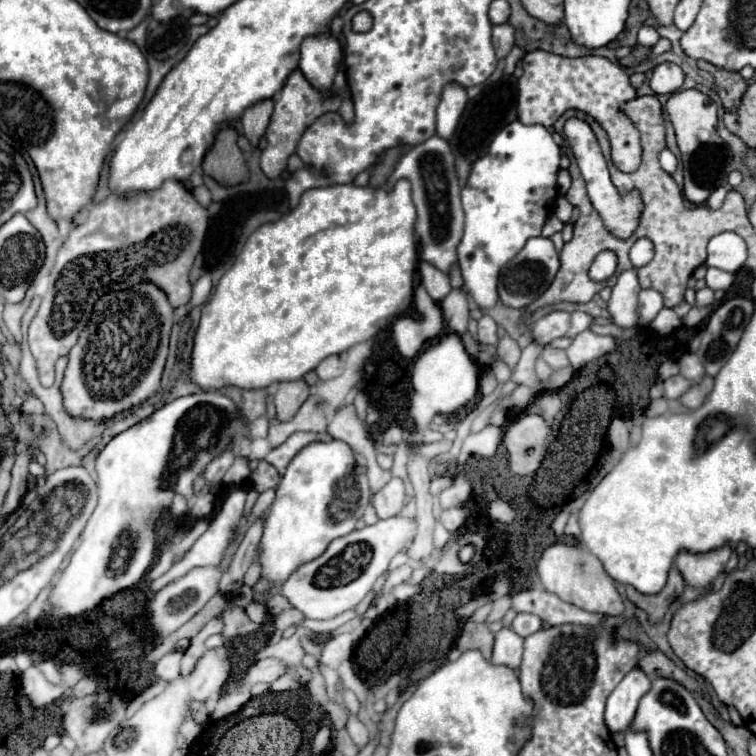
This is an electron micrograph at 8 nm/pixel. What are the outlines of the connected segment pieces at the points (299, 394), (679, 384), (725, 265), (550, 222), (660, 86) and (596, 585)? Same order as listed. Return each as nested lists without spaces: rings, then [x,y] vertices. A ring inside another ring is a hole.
[[[303,379],[291,383],[279,383],[275,389],[275,407],[279,421],[291,421],[299,407],[307,401],[309,387]]]
[[[675,375],[671,379],[665,379],[665,397],[679,399],[679,395],[683,395],[683,391],[687,391],[687,387],[691,387],[691,381],[685,379],[683,375]]]
[[[719,233],[709,241],[707,247],[707,267],[717,267],[735,273],[743,267],[747,259],[747,245],[737,233]]]
[[[549,215],[549,219],[545,221],[545,227],[543,227],[543,237],[551,237],[553,233],[557,233],[557,231],[561,231],[565,225],[555,217],[555,215]]]
[[[661,63],[655,67],[649,85],[657,95],[671,95],[681,89],[685,79],[685,73],[679,65],[675,63]]]
[[[551,545],[543,551],[537,563],[537,575],[547,591],[559,595],[565,603],[571,603],[579,609],[601,613],[601,615],[621,615],[623,613],[623,599],[615,589],[613,579],[605,573],[599,559],[583,551],[581,547],[567,547],[567,545]]]

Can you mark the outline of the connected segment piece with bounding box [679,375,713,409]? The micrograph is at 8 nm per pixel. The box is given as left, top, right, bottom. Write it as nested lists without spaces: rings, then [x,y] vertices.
[[[705,375],[699,385],[693,385],[693,387],[679,399],[681,405],[685,405],[687,409],[697,409],[697,407],[701,407],[701,403],[703,403],[705,397],[709,395],[711,387],[713,387],[713,379],[711,379],[709,375]]]

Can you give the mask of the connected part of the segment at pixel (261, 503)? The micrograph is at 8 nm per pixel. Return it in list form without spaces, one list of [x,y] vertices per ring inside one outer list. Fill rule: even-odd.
[[[269,489],[269,491],[261,493],[259,499],[257,499],[257,503],[255,503],[255,507],[253,507],[253,513],[251,513],[251,517],[249,517],[249,523],[253,523],[253,519],[255,519],[257,515],[265,513],[265,511],[271,507],[273,501],[275,501],[275,489]]]

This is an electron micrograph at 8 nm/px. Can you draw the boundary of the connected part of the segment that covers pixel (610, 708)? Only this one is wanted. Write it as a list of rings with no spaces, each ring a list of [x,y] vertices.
[[[633,669],[623,677],[623,681],[615,687],[615,691],[607,699],[605,723],[611,733],[625,731],[631,725],[639,699],[649,689],[651,689],[651,679],[641,669]]]

